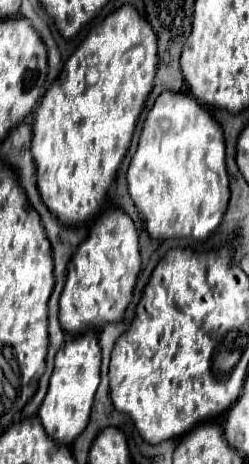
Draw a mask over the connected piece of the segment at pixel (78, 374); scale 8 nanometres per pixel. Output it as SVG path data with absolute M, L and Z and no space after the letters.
M87 331L79 337L69 339L55 355L55 369L49 379L49 389L37 413L45 427L45 433L53 441L71 445L73 439L85 429L93 405L93 395L99 387L99 367L101 367L101 347L95 331Z

